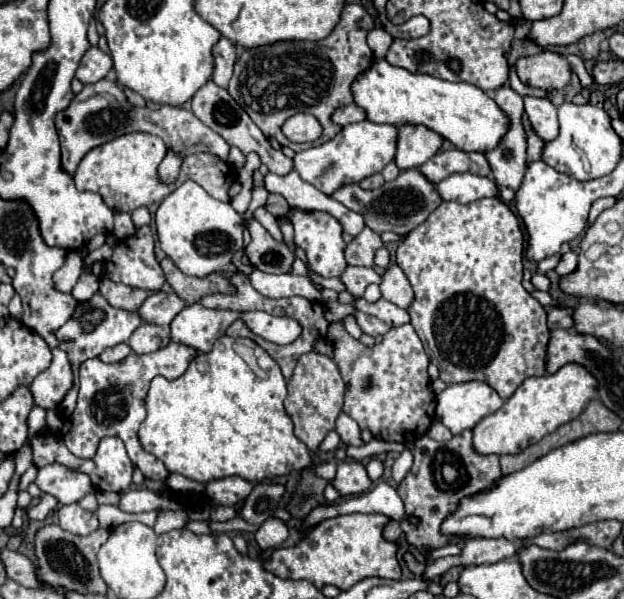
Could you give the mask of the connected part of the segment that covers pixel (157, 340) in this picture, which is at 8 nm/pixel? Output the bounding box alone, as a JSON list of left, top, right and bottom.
[127,322,169,354]

